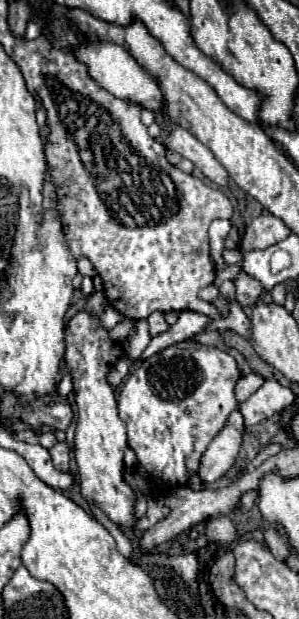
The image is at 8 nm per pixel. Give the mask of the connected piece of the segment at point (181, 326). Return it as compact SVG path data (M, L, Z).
M183 311L175 325L171 325L165 333L151 339L149 347L143 351L143 355L137 361L145 361L151 355L155 355L157 351L163 351L165 347L169 347L173 343L181 343L181 341L185 341L185 339L189 339L189 337L193 337L197 333L203 333L207 321L209 321L207 315L195 313L195 311Z

